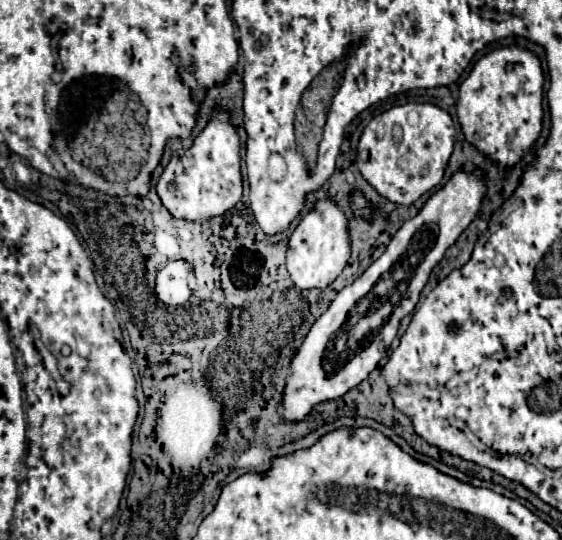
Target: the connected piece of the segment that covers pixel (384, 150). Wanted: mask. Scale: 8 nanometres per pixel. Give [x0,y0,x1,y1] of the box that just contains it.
[356,103,454,205]

